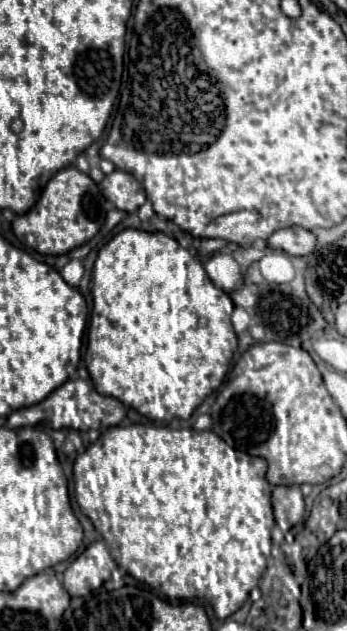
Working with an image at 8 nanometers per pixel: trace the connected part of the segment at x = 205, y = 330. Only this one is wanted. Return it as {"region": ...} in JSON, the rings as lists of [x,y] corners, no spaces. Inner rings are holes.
{"region":[[[125,228],[123,232],[119,232],[109,244],[105,244],[95,260],[95,268],[93,268],[93,312],[91,312],[91,324],[88,327],[87,352],[84,354],[85,365],[89,370],[89,376],[95,384],[95,390],[99,394],[105,396],[113,396],[117,400],[121,400],[125,406],[135,408],[139,414],[147,416],[149,420],[171,420],[171,418],[189,418],[193,414],[193,410],[213,392],[217,390],[223,380],[225,374],[229,370],[233,352],[237,350],[237,334],[231,326],[231,314],[233,314],[233,302],[229,298],[229,294],[225,294],[223,290],[217,290],[217,286],[213,286],[213,282],[209,282],[203,264],[199,262],[197,256],[193,256],[189,250],[181,248],[177,244],[177,240],[155,232],[143,232],[143,230],[133,230],[133,228]]]}

